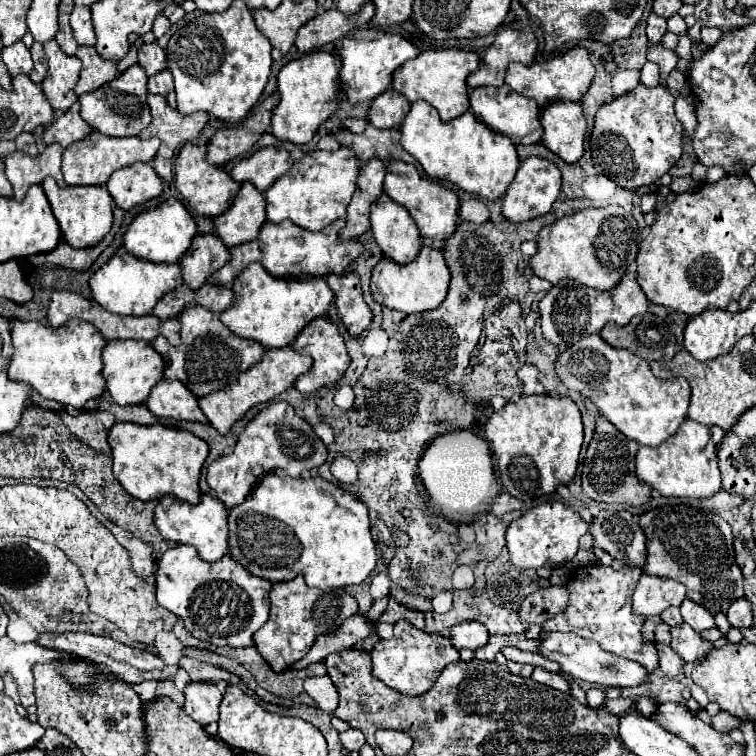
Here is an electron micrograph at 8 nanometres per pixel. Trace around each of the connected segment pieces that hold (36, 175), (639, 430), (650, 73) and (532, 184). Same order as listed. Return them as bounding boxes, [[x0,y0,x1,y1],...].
[[4,143,66,199],[556,335,690,447],[640,61,660,87],[502,157,560,223]]

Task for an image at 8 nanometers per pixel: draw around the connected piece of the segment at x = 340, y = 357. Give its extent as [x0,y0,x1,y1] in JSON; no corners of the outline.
[292,317,350,393]

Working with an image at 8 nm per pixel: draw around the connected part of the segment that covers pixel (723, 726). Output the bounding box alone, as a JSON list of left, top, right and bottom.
[712,711,740,731]

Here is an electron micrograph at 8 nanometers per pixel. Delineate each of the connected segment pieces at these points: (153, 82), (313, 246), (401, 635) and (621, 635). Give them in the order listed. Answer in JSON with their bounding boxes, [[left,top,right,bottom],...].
[[148,69,174,95],[212,221,362,285],[372,619,460,695],[542,563,658,673]]

